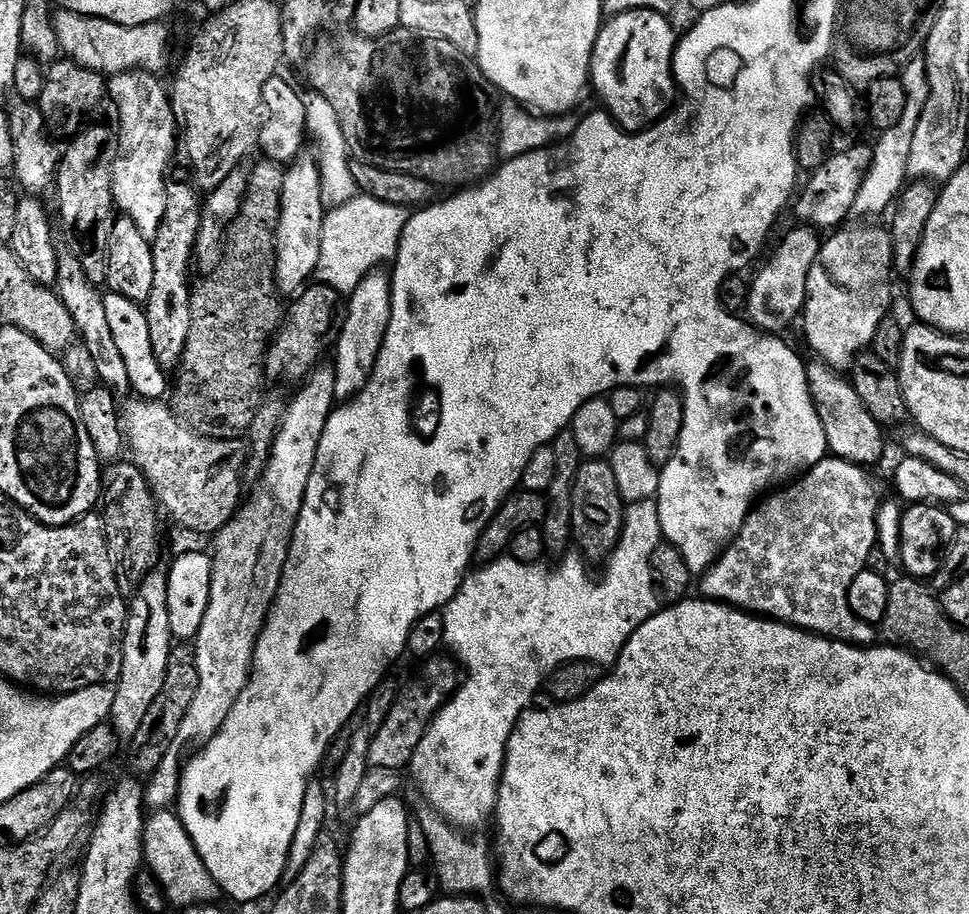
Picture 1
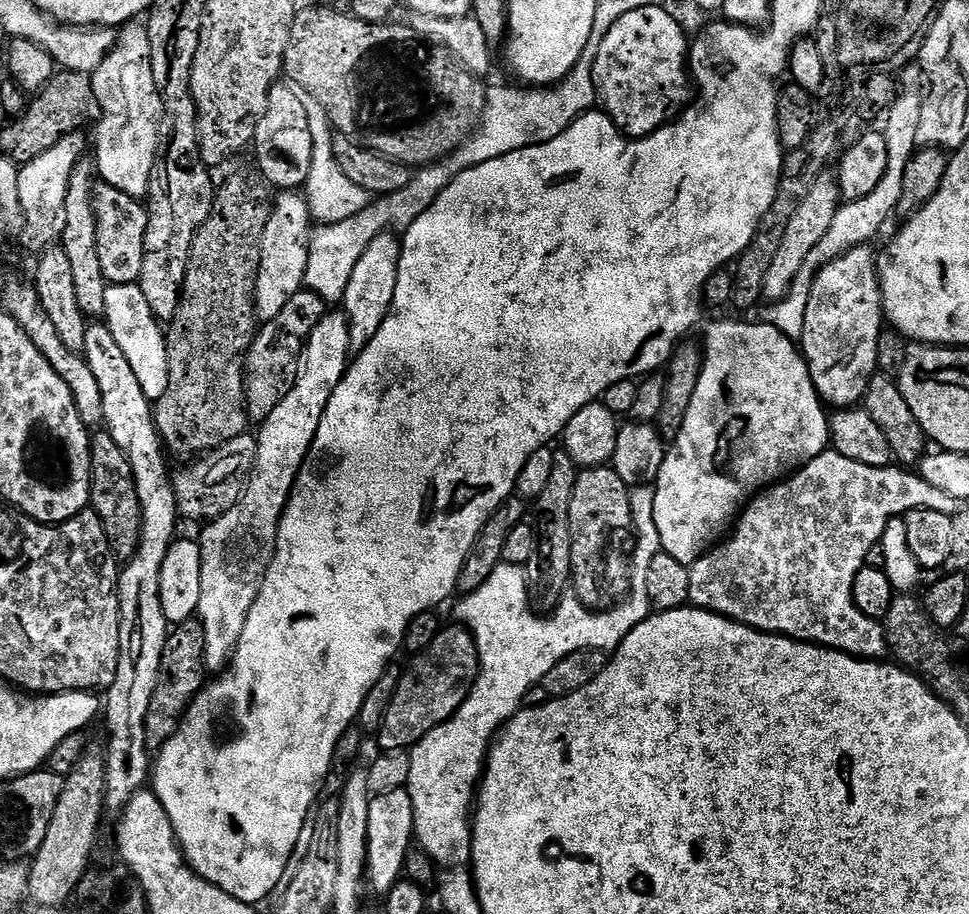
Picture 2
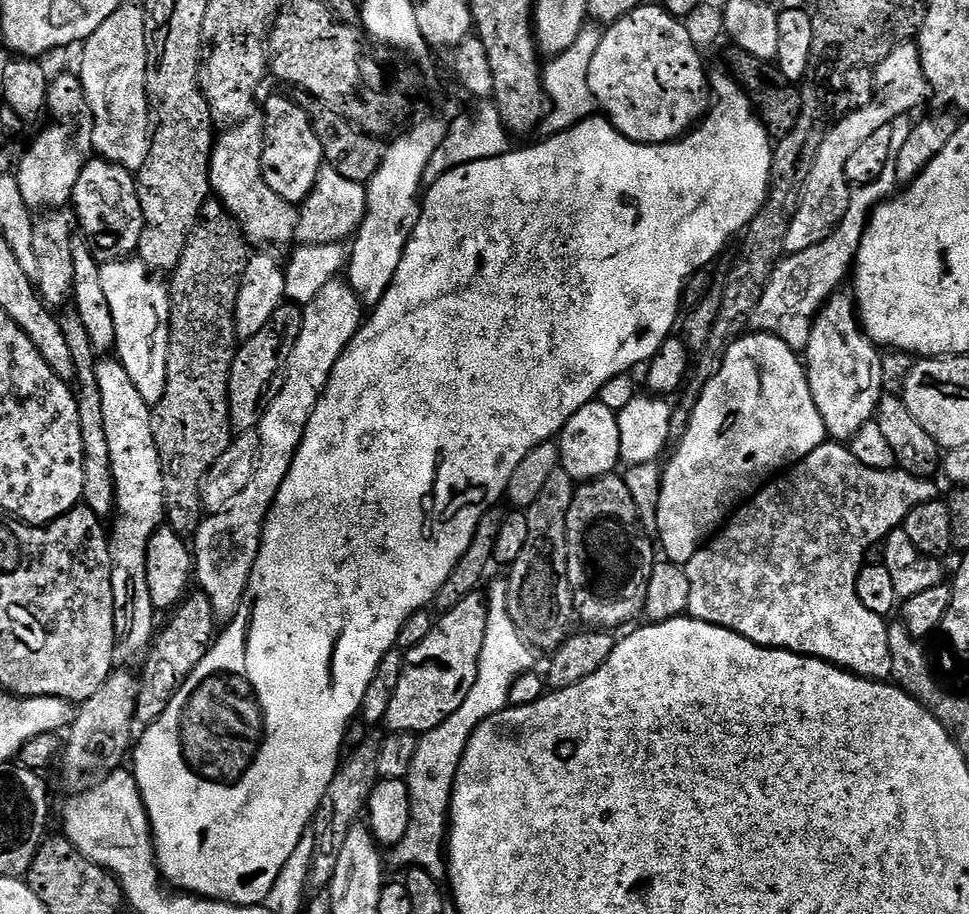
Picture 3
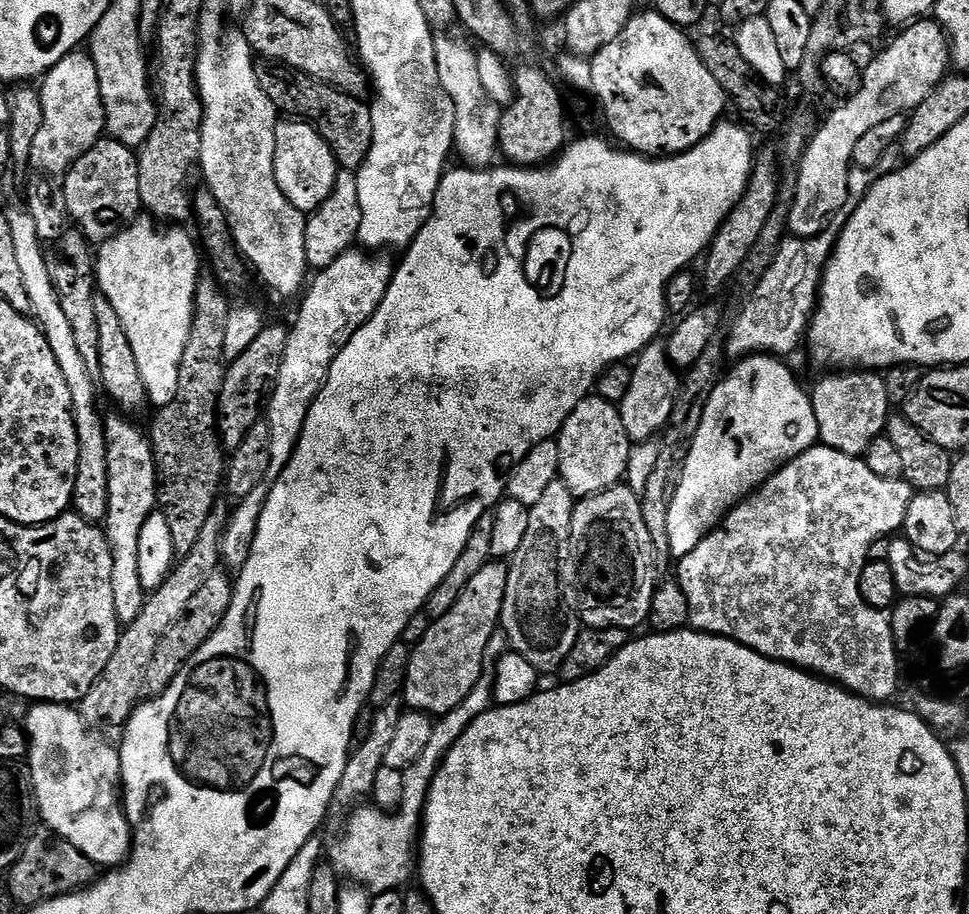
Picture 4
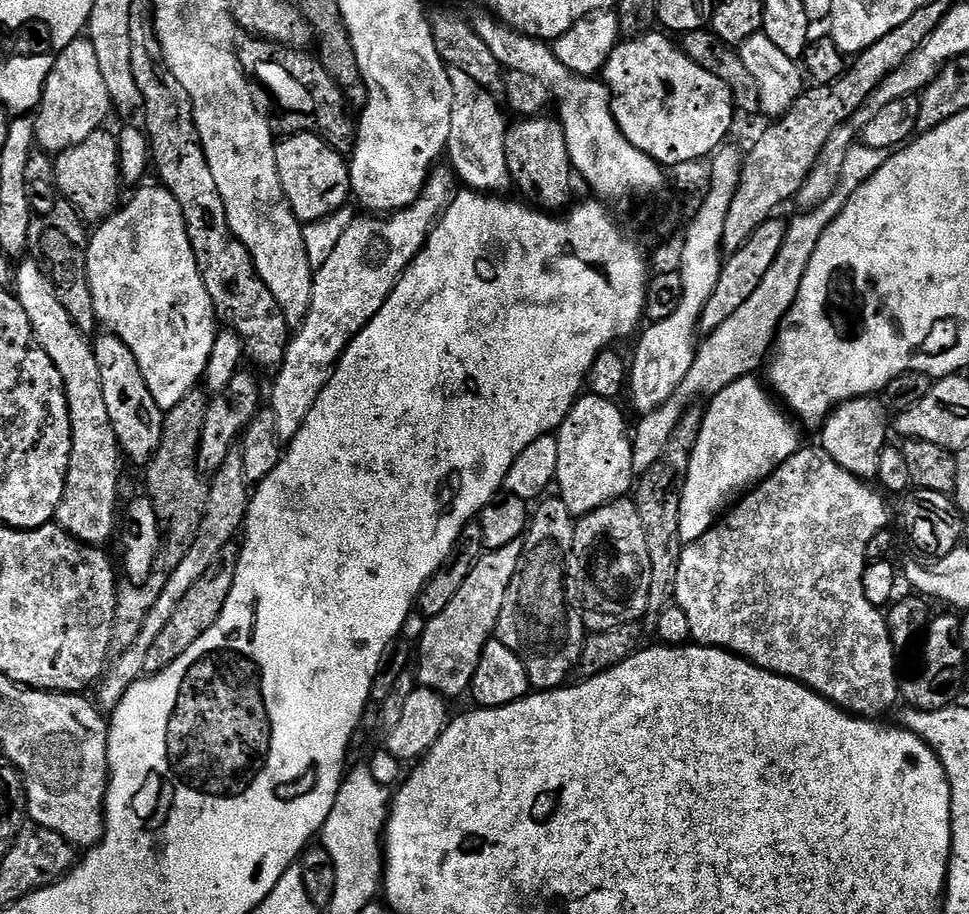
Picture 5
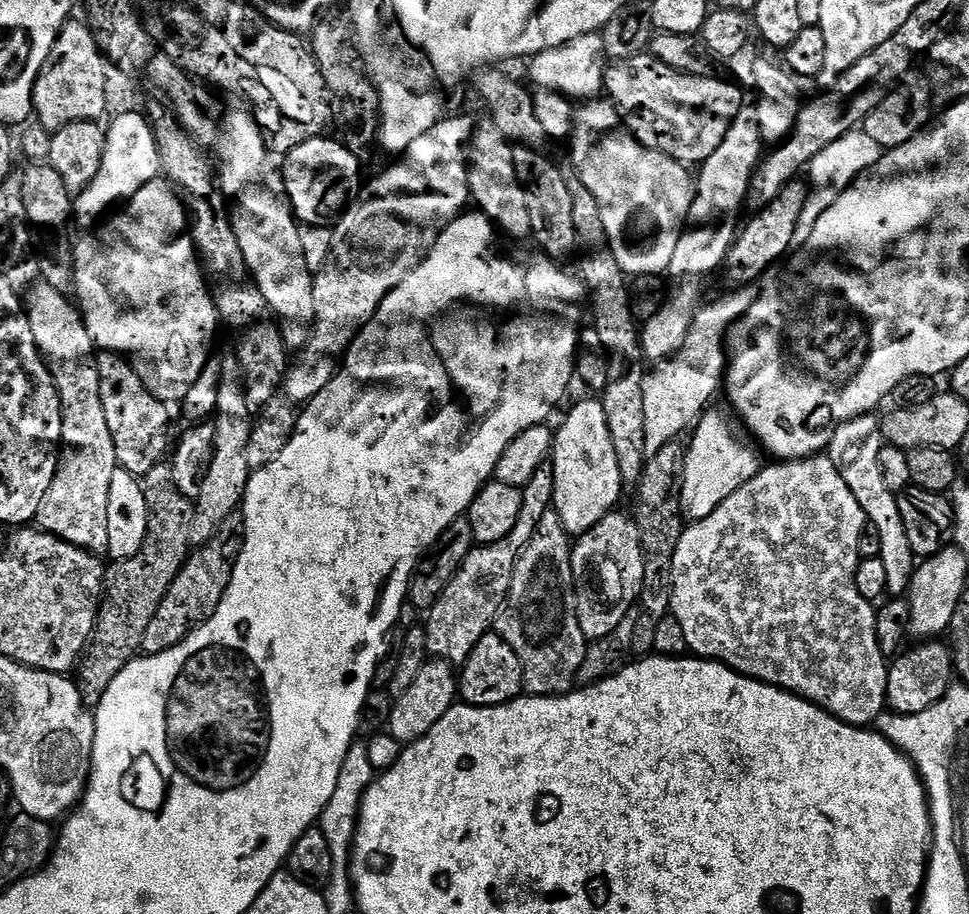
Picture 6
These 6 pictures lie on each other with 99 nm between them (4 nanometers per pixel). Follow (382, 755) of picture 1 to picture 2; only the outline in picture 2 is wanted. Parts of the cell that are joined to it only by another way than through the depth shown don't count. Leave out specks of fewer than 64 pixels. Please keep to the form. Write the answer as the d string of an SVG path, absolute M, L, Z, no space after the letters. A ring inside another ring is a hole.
M463 626L456 628L441 627L437 636L424 652L420 652L411 657L412 665L401 675L396 682L396 693L392 695L392 701L384 711L384 718L380 721L381 749L384 752L399 752L411 749L413 744L417 744L430 730L434 730L442 722L446 722L466 702L466 698L472 689L472 683L476 680L476 675L480 672L480 655L476 649L476 643L472 633Z

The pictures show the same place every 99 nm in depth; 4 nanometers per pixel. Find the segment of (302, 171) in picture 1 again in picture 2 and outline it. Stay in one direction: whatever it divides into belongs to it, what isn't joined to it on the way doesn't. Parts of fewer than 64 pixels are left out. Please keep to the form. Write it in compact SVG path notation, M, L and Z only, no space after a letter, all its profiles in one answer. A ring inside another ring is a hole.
M296 190L279 193L276 205L271 205L266 230L260 235L260 269L256 279L256 318L263 322L278 318L286 302L304 288L304 275L308 261L308 237L314 221L308 212L305 197Z

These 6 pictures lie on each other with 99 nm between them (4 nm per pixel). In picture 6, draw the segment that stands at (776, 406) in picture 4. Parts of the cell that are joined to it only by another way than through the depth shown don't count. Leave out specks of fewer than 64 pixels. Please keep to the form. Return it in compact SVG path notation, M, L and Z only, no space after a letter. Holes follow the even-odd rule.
M705 411L700 417L691 433L692 445L689 443L686 448L686 478L680 501L684 516L692 522L714 514L714 510L718 510L718 506L734 494L734 490L746 486L746 482L757 476L762 467L761 453L736 433L737 425L732 425L726 417L712 411Z

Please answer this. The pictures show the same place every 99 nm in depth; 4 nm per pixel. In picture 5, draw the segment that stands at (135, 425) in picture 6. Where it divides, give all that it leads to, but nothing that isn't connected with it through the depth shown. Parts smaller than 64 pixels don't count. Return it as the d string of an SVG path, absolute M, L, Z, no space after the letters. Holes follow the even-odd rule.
M107 330L101 331L96 338L92 349L102 374L102 398L106 398L110 426L114 426L120 451L134 463L147 465L162 442L165 409L160 408L158 402L154 402L150 386L146 386L146 378L142 378L142 370L138 370L138 358L134 358L134 350L130 350L130 346L122 342L122 338Z

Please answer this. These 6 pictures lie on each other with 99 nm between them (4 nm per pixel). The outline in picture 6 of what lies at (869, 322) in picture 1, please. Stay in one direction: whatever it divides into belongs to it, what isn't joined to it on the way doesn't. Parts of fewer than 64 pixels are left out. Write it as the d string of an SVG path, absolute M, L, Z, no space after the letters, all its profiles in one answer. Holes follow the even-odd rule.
M869 414L840 425L832 435L832 442L826 452L834 462L838 474L842 474L846 486L850 486L850 494L858 498L858 506L862 506L867 523L878 530L878 538L882 542L879 560L882 566L886 566L888 596L900 598L912 585L912 574L918 567L918 557L912 553L910 538L906 538L906 526L902 526L902 510L897 493L890 491L882 478L882 466L878 463L878 458L886 445L881 421L875 420L876 418Z

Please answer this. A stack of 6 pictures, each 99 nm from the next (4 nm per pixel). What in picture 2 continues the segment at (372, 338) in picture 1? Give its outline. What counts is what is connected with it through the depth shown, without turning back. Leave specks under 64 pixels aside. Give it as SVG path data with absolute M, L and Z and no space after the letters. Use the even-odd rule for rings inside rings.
M391 231L383 232L358 258L354 266L354 274L350 274L350 282L344 291L342 301L342 311L348 318L348 334L353 349L359 350L365 348L378 334L390 306L394 302L394 286L398 282L398 262L400 261L401 241L396 240Z

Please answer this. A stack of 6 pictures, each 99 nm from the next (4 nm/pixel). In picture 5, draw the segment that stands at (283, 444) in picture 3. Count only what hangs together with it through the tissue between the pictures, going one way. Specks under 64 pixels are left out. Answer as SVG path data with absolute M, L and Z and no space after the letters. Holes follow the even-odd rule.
M433 167L432 171L428 173L428 181L424 183L420 196L409 208L393 212L387 218L381 218L376 214L364 214L361 220L360 217L353 219L352 224L347 226L345 233L338 239L338 244L331 251L330 258L326 259L326 264L314 272L310 310L289 339L284 361L280 363L279 369L275 373L275 376L277 375L276 381L272 384L270 410L274 414L276 435L280 437L281 441L292 440L298 434L302 422L306 422L306 414L310 414L318 394L322 394L328 377L332 375L333 365L348 349L348 343L376 317L378 310L382 310L388 296L396 288L396 283L407 272L412 259L424 249L428 234L437 223L438 217L452 201L458 188L457 177L451 167L440 167Z

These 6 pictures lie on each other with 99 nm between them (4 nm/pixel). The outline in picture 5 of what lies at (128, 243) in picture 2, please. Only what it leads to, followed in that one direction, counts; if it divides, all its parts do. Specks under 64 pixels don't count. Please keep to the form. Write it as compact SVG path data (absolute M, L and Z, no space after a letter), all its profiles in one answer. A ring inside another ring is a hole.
M101 130L90 134L84 142L78 142L76 146L70 146L67 150L55 157L54 167L56 170L56 191L67 203L76 209L81 220L85 222L103 222L121 207L120 184L120 146L115 135L111 136L108 130Z

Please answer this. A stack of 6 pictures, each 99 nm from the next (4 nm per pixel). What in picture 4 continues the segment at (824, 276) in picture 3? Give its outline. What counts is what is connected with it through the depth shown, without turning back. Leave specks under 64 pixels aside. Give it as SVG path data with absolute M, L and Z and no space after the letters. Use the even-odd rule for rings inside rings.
M825 230L811 238L786 238L781 242L776 261L766 270L760 283L751 289L749 296L752 297L745 302L728 332L726 352L729 357L771 354L788 358L799 344L805 343L812 313L816 311L824 268L836 246L836 237L835 231Z

